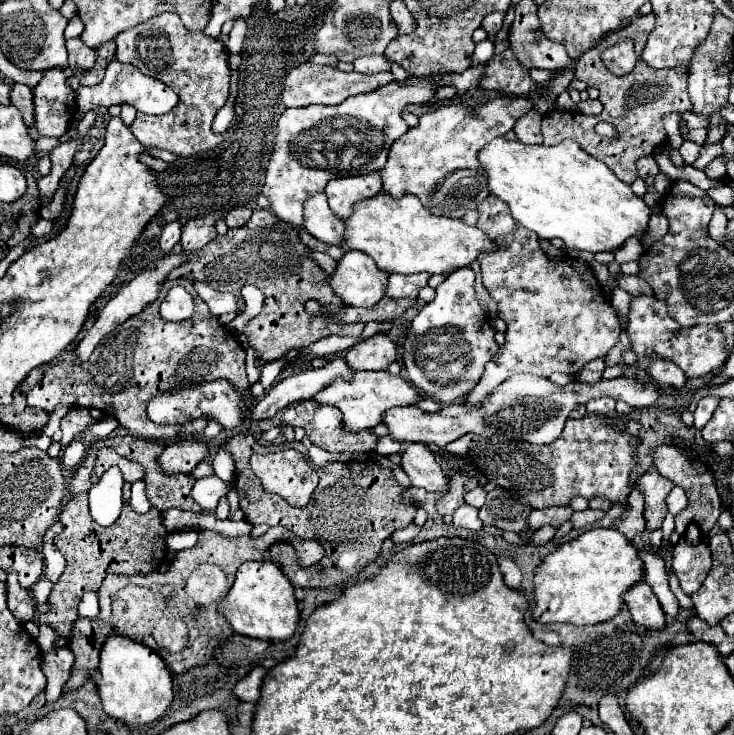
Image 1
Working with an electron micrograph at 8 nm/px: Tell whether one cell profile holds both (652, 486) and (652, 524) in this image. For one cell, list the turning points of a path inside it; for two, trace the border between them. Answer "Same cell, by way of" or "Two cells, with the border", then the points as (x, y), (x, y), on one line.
Same cell, by way of (653, 504)

